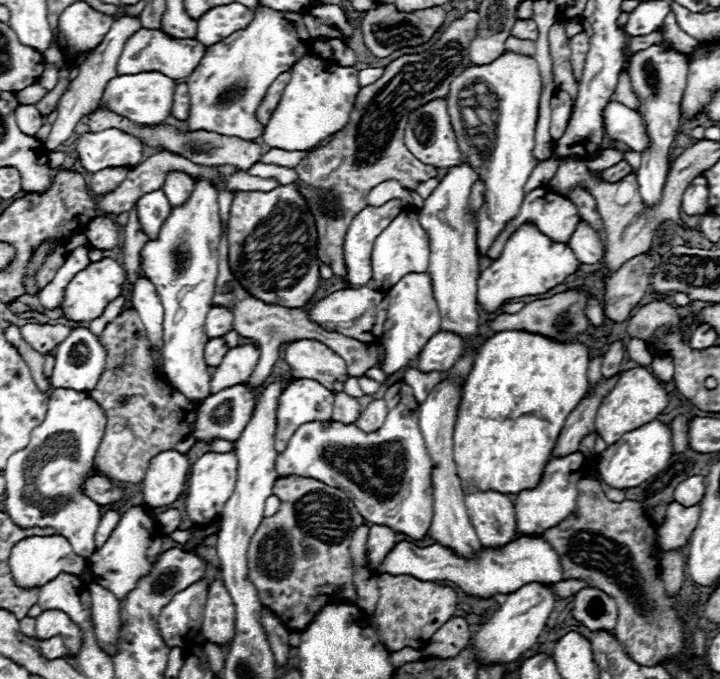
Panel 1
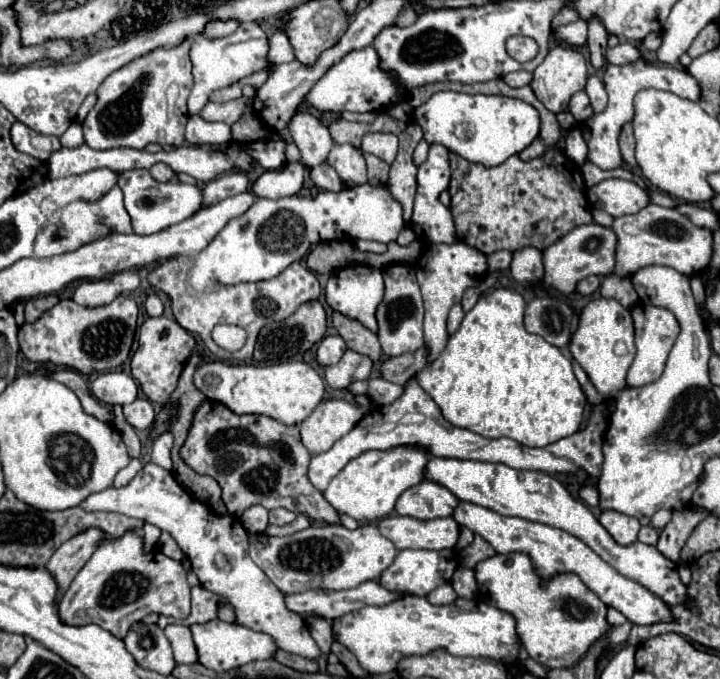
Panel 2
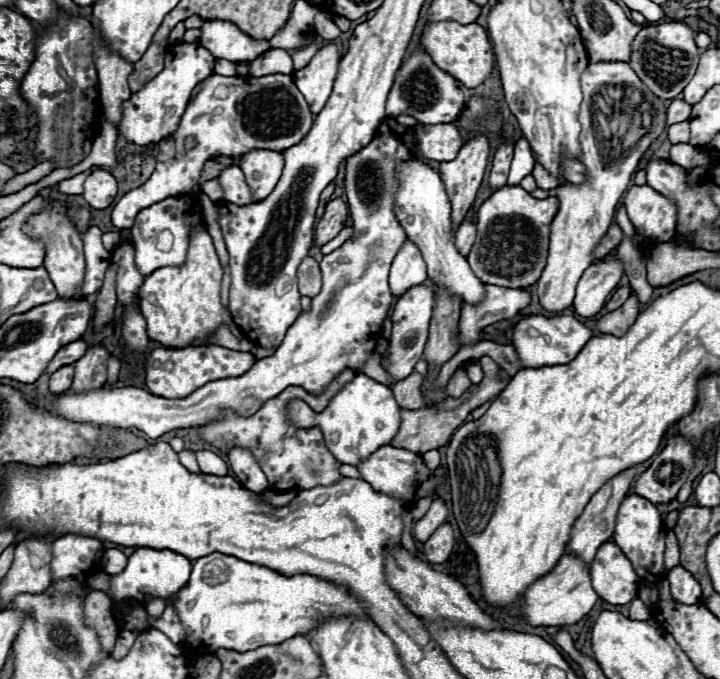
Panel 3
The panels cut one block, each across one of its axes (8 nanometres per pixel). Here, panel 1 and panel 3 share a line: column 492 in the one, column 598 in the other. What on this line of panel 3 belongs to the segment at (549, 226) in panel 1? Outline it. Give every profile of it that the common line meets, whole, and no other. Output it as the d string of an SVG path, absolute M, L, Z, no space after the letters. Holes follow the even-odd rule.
M612 224L610 228L608 228L608 232L604 234L604 238L600 240L600 244L594 248L594 260L600 260L600 258L604 258L610 250L614 250L614 248L618 248L618 244L622 242L622 230L620 230L620 226L618 224Z

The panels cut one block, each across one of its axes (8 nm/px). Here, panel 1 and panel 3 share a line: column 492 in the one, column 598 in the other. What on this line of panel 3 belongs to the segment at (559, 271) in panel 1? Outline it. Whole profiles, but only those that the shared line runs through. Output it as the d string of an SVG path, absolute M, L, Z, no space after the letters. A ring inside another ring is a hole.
M620 258L602 260L588 266L576 288L574 298L576 314L580 316L598 314L606 298L612 294L612 290L616 290L622 276L624 276L624 264Z

